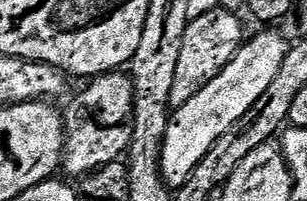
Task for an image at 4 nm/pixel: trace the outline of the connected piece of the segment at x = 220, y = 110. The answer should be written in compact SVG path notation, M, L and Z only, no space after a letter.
M261 29L253 40L238 47L230 61L199 93L195 93L186 103L180 104L172 112L161 142L160 173L165 181L184 181L207 155L217 140L226 138L232 129L249 110L256 108L265 96L265 90L275 79L279 65L285 60L290 49L284 34L276 35L273 29Z

